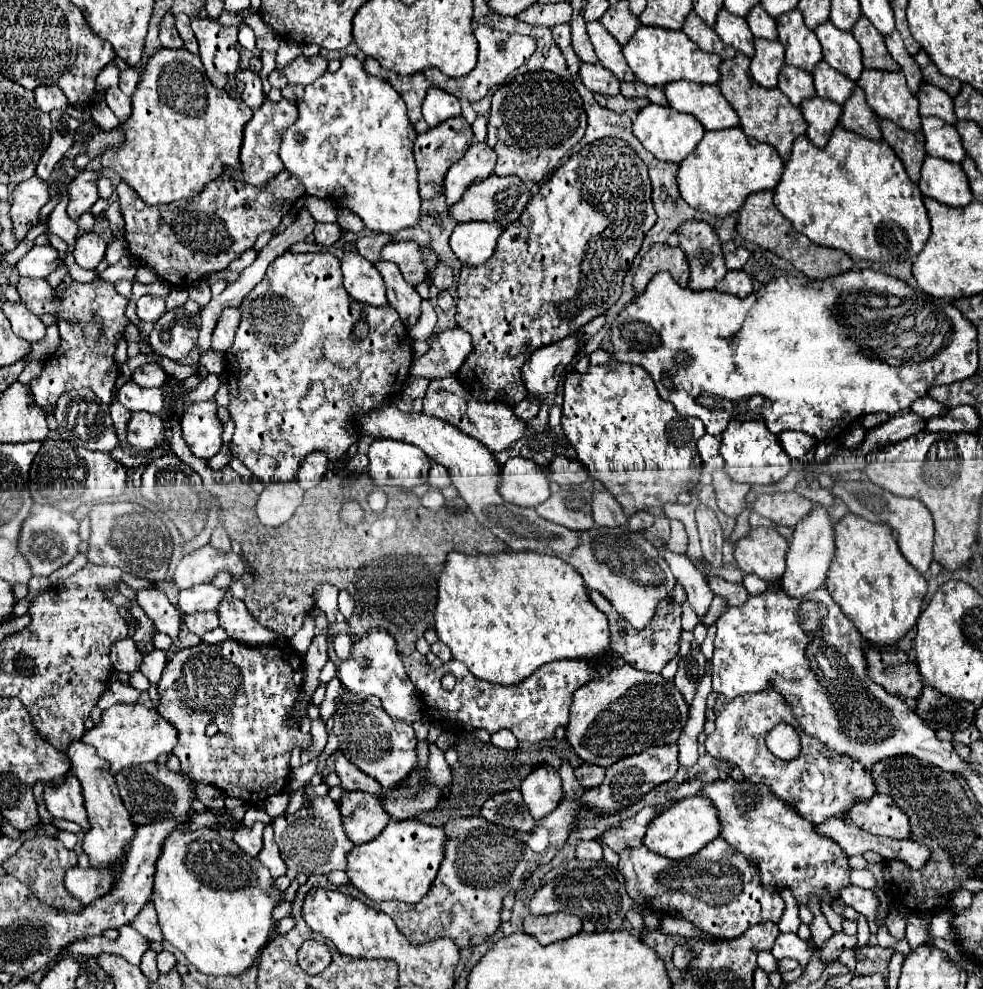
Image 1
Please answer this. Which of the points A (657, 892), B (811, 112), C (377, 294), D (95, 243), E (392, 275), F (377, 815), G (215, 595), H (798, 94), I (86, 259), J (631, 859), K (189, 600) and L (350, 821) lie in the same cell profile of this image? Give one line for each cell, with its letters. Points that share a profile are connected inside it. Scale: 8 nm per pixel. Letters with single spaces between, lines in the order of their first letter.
A J
B
C
D I
E
F L
G K
H

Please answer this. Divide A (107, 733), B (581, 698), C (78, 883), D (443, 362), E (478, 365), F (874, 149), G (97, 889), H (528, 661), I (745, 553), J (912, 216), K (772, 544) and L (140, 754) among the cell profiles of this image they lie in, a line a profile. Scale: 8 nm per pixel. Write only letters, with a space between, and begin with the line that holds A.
A L
B
C G
D
E
F J
H
I K

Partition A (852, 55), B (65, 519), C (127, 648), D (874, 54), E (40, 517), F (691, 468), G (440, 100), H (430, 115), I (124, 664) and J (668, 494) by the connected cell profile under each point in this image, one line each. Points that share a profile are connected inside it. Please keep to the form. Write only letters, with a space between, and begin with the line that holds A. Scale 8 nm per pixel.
A
B E
C I
D
F J
G H

